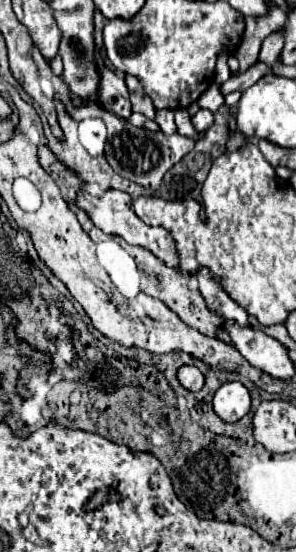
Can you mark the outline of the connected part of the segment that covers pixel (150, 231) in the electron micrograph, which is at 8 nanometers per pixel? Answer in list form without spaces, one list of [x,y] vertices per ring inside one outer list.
[[[107,190],[101,198],[99,196],[91,196],[89,192],[83,192],[79,196],[77,202],[83,210],[87,210],[87,214],[91,216],[91,220],[95,222],[97,228],[101,228],[105,234],[113,234],[113,236],[121,236],[125,242],[135,244],[135,246],[145,246],[149,248],[157,258],[161,258],[165,264],[169,266],[179,266],[181,258],[175,246],[173,236],[169,234],[169,230],[165,230],[163,226],[147,226],[131,208],[133,198],[127,192],[119,192],[119,190]]]

